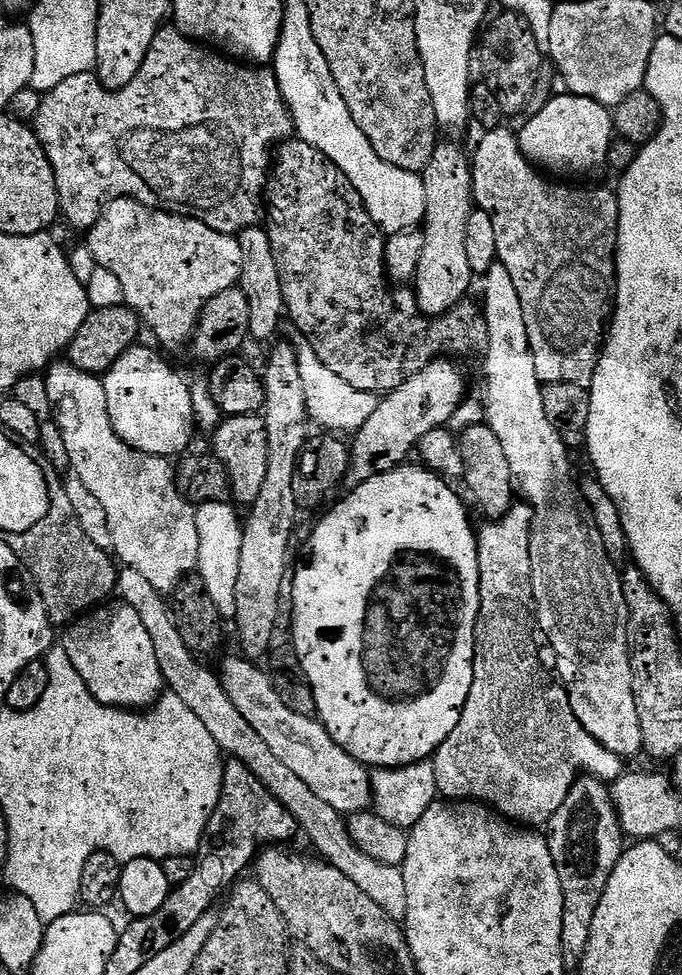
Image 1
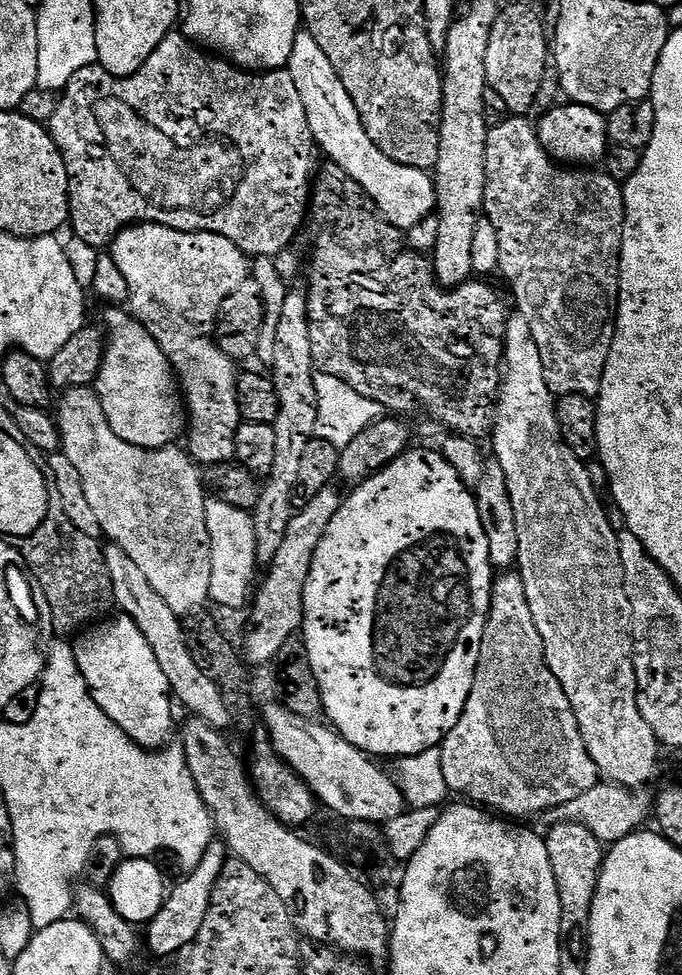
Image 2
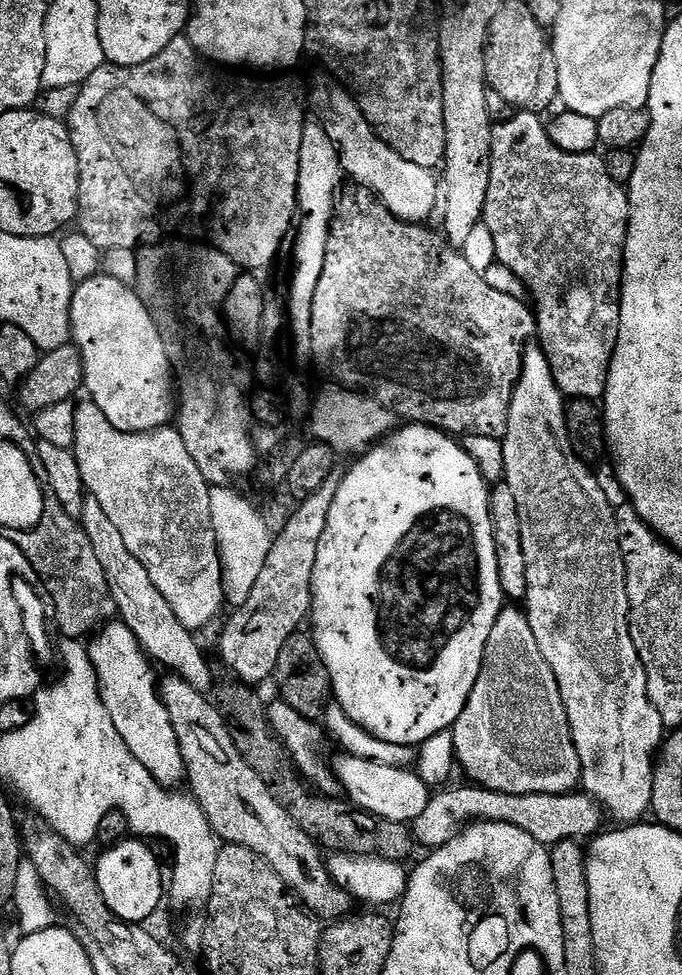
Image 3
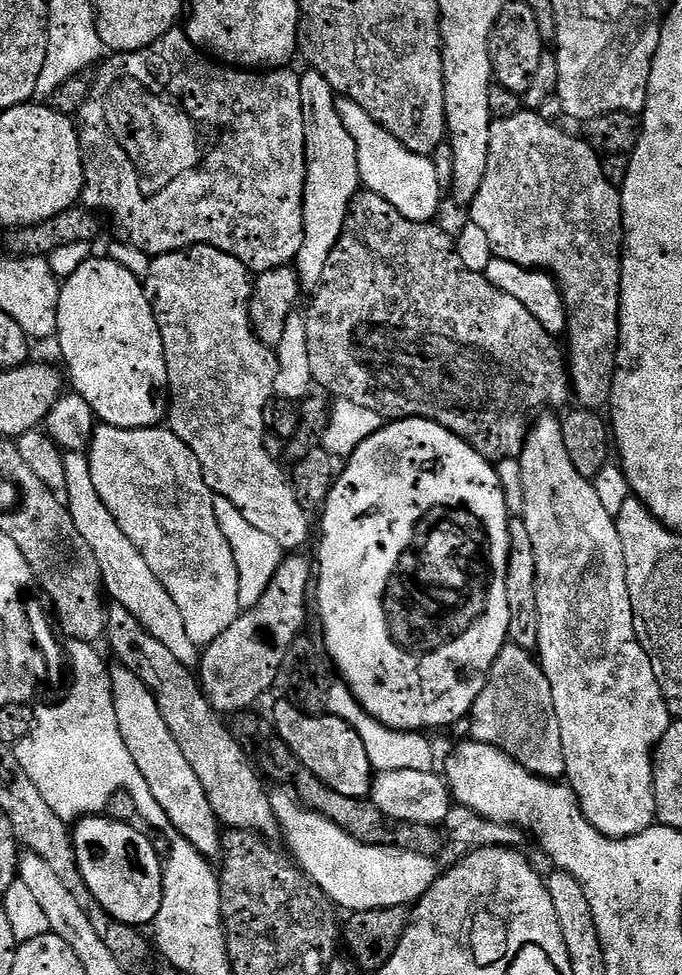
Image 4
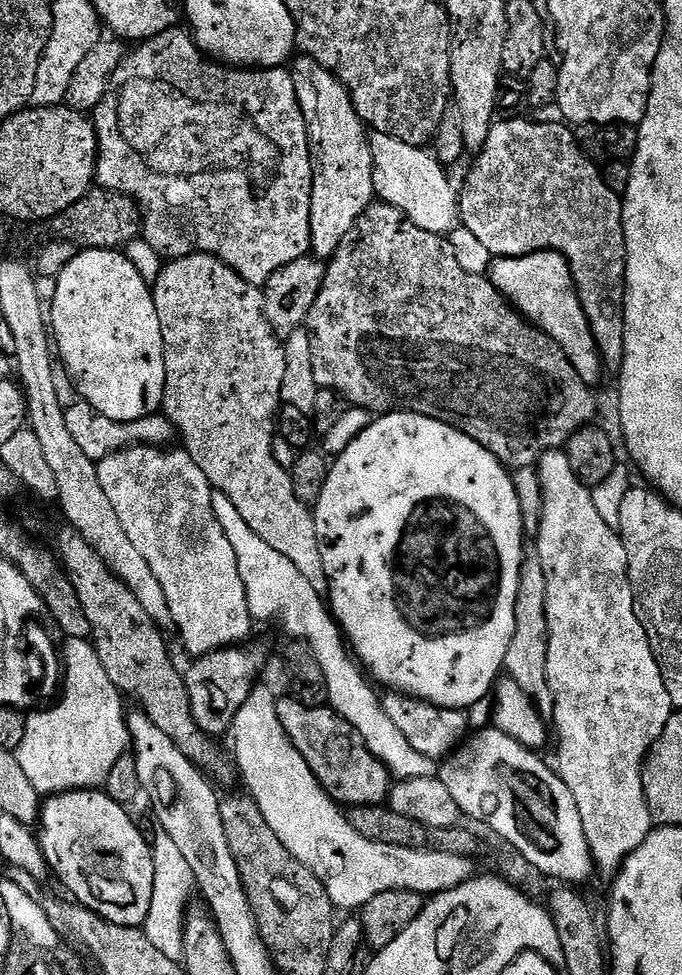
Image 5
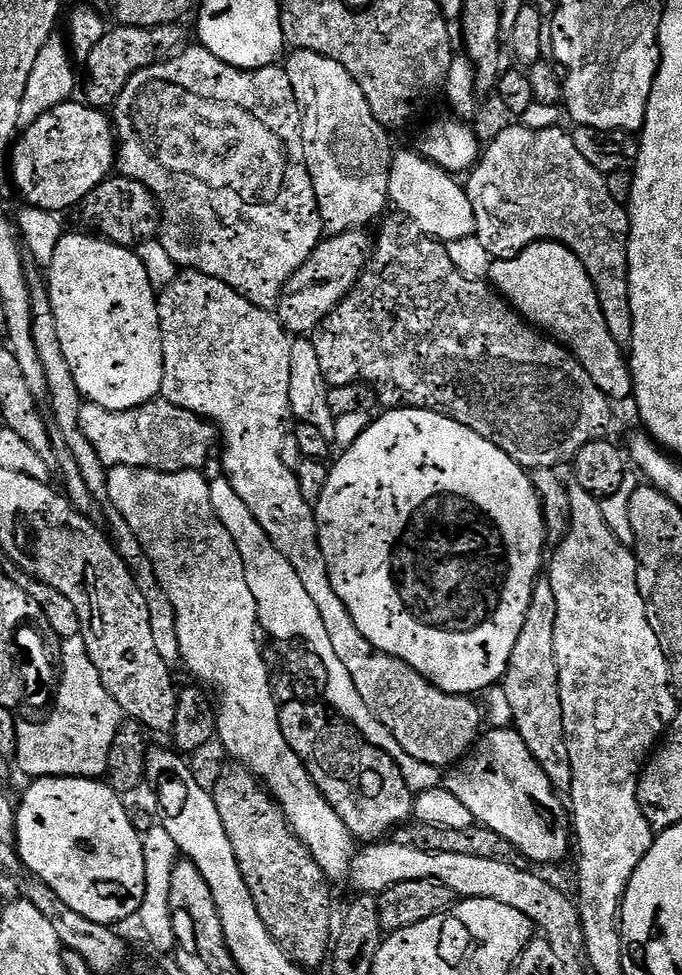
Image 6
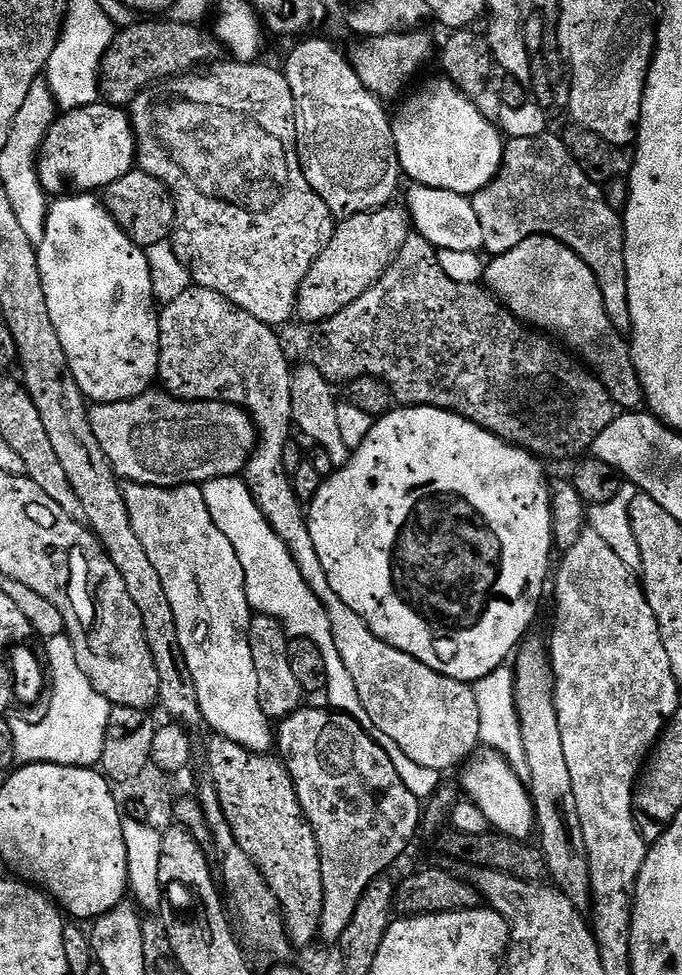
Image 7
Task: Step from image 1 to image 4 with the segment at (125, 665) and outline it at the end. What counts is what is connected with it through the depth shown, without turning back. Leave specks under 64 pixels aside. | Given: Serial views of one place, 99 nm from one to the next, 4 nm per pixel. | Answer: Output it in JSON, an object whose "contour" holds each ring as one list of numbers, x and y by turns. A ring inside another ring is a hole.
{"contour":[[113,667,110,675,112,715,118,722,122,742,126,742,126,750,130,750,130,758,134,758,134,766,138,766,150,794,154,794,169,825,173,829,176,827,175,835,179,839,187,842,205,858,219,857,222,852,222,825,209,806,198,776,194,770,190,770,190,762,186,762,182,750,178,750,178,742,174,742,174,734,170,734,162,718,154,694,134,673,125,668]]}

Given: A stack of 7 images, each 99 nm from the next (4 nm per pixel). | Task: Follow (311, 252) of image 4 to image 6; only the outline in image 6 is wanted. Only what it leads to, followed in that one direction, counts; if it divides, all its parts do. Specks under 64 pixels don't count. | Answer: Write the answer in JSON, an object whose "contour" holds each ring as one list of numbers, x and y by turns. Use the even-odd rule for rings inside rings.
{"contour":[[293,51,287,57,286,71,290,86,294,86,294,98,300,107,300,129,304,143,304,157,308,173,316,195,316,209,320,212,320,222,325,233,337,236,343,232,355,232,363,229,364,224,379,221,389,207,388,183,390,166,394,155,389,129,384,128,374,118,362,86,350,78,348,71,338,62,313,52]]}

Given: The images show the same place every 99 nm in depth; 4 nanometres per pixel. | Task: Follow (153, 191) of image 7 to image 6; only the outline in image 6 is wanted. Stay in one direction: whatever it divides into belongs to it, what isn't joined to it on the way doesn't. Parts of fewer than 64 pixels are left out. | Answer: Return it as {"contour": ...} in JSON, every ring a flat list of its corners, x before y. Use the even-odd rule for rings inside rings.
{"contour":[[113,174,103,180,78,206,85,229,123,248,135,250,142,242,157,239,160,231,160,204,142,182,129,176],[88,227,88,228,87,228]]}

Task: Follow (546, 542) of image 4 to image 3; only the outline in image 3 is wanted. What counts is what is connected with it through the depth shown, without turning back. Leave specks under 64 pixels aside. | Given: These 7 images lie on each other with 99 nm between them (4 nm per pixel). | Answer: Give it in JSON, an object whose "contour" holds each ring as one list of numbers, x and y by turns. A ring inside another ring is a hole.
{"contour":[[539,346,524,349,524,365,520,371,520,382,516,387,514,398,510,404,508,429,502,441,504,447,504,480,508,483,508,492,512,495,511,503,519,520,520,550,526,562,526,615,530,622,530,630,534,630,534,638,538,638,538,650,542,650,545,662,554,670,554,678,558,682,558,690,562,694,562,702,566,706,566,714,570,722,570,734,574,738,574,746,580,759,580,783,583,791,591,796,609,817,612,816,624,826,631,826,643,821,652,807,652,770,654,757,666,736,662,718,654,710,648,697,646,686,646,670,642,666,642,658,638,658,638,650,632,641,628,625,628,591,626,590,626,572,624,559,618,546,618,530,616,529,616,509,606,502,606,494,598,486,593,469,574,454,570,446,570,438,566,430,566,397,554,382,550,362]]}

